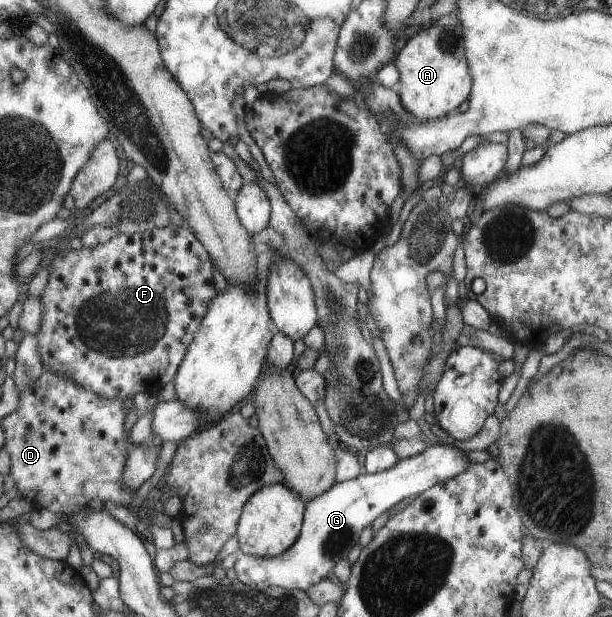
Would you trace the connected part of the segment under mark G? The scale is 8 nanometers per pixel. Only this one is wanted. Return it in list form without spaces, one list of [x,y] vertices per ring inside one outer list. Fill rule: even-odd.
[[[428,444],[420,453],[413,456],[399,459],[391,468],[383,472],[358,474],[355,478],[335,482],[325,493],[318,494],[311,500],[305,502],[305,515],[302,518],[302,526],[297,540],[285,552],[277,557],[254,557],[251,555],[238,554],[234,562],[233,570],[236,579],[248,587],[263,590],[269,587],[279,587],[284,589],[297,589],[304,591],[311,585],[317,584],[325,579],[325,576],[331,572],[331,568],[339,562],[346,560],[349,550],[358,544],[363,528],[370,525],[373,519],[377,518],[383,511],[387,511],[394,504],[397,504],[403,498],[414,498],[425,489],[437,483],[442,483],[451,477],[467,470],[471,465],[465,451],[462,447],[452,447],[442,444]]]

